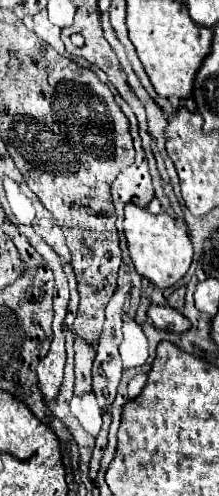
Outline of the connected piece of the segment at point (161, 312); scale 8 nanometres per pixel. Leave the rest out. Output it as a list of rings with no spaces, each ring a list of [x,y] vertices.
[[[150,304],[148,308],[148,318],[152,320],[152,324],[160,330],[166,332],[184,332],[188,330],[190,322],[174,308],[170,306],[158,306],[158,304]]]

